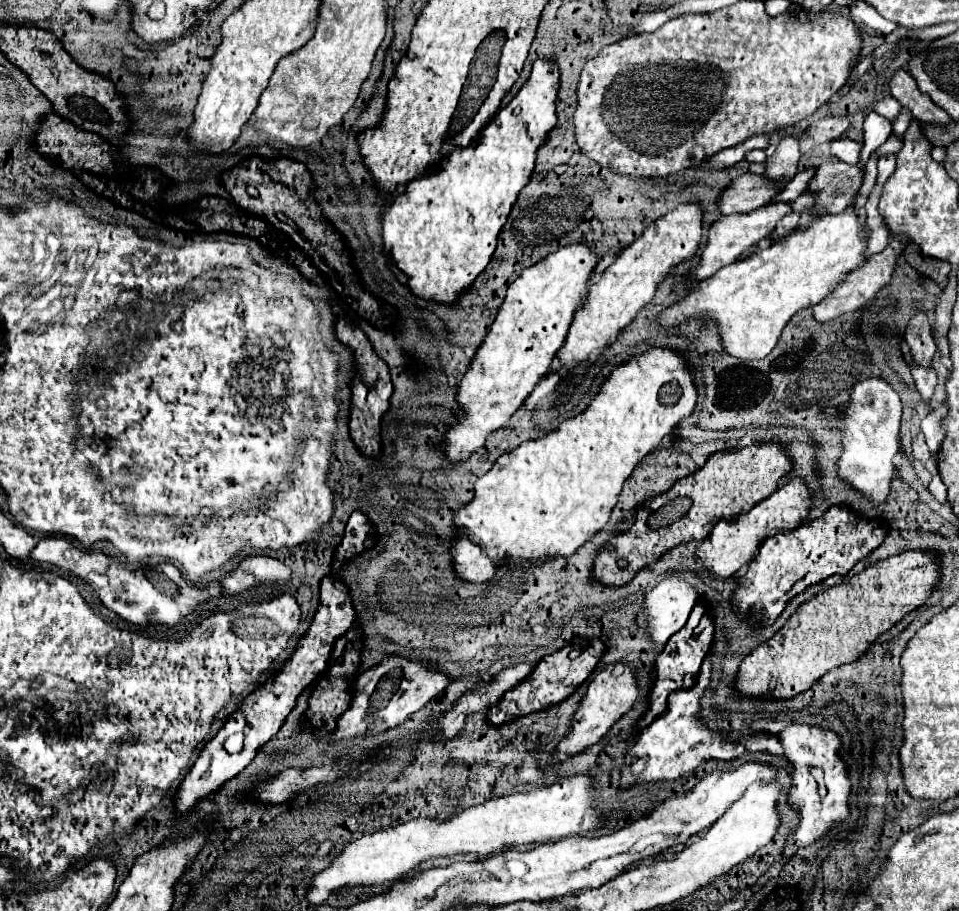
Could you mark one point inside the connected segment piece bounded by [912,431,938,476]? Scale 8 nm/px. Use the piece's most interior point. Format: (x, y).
(920, 451)

